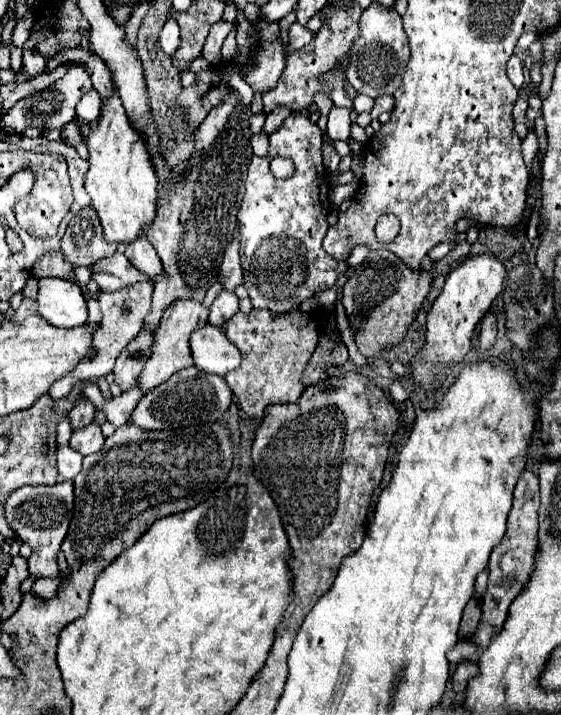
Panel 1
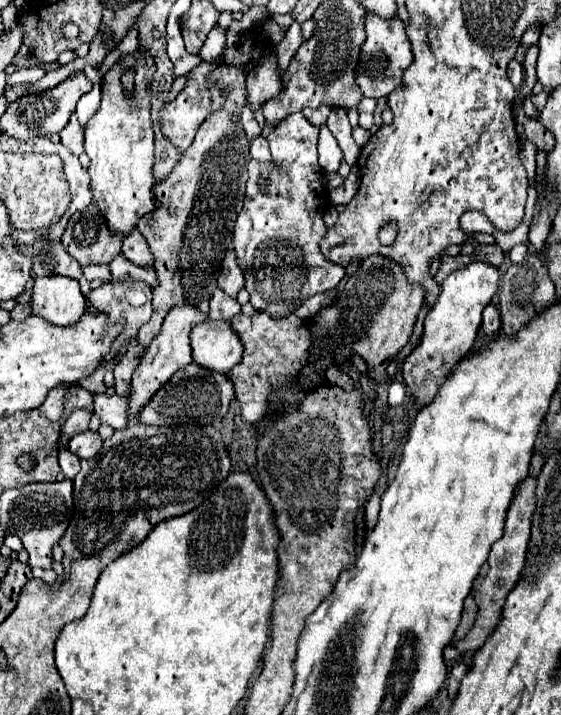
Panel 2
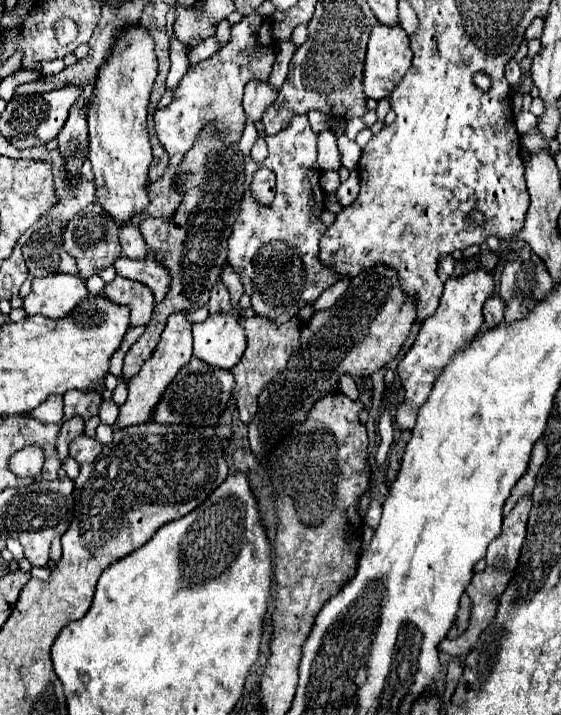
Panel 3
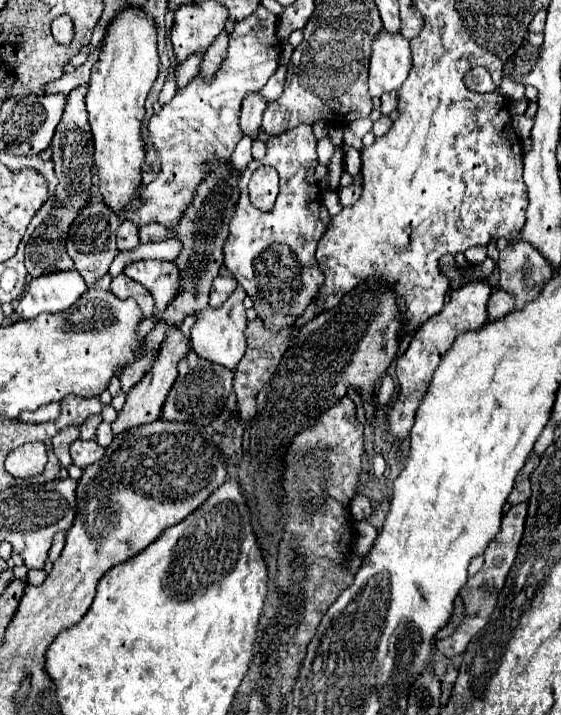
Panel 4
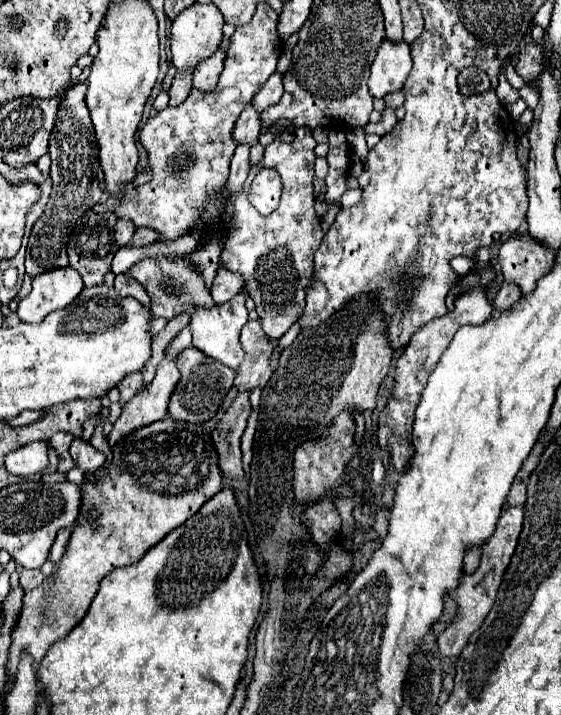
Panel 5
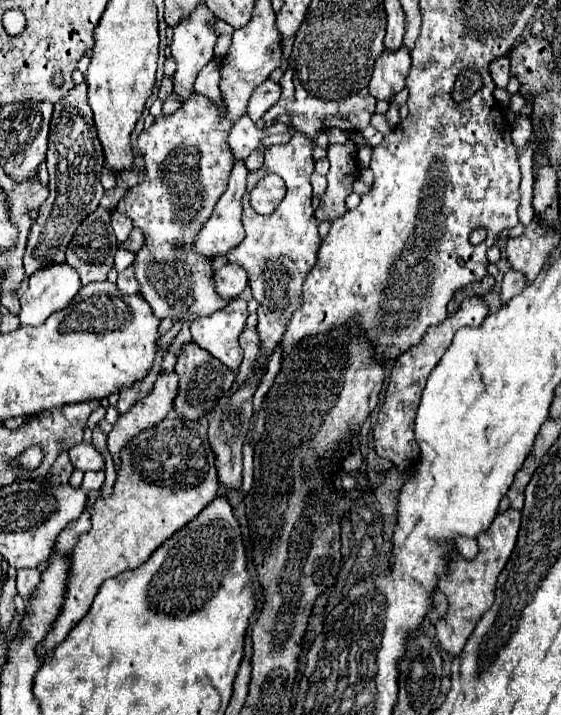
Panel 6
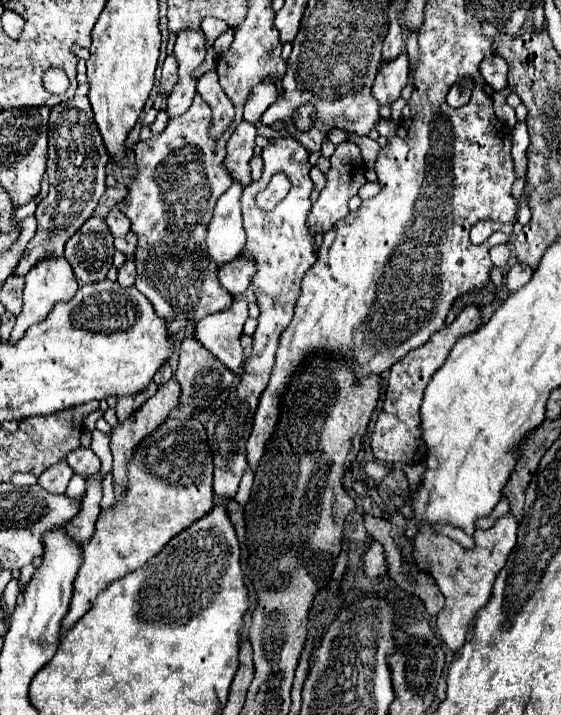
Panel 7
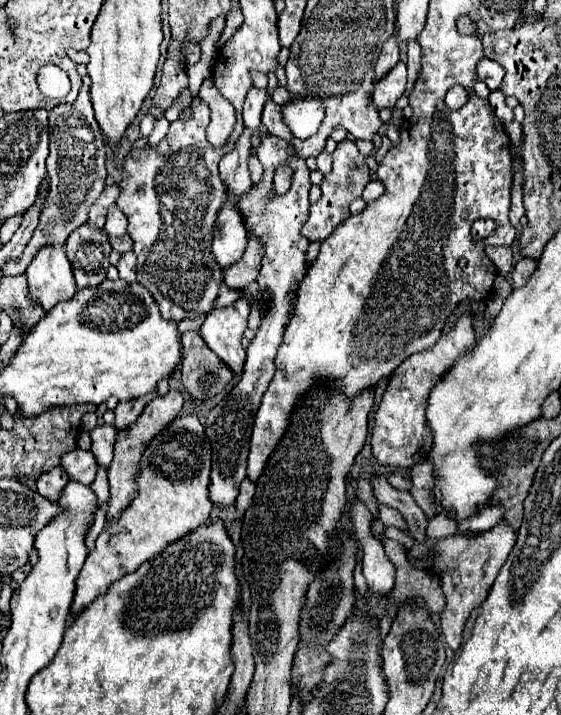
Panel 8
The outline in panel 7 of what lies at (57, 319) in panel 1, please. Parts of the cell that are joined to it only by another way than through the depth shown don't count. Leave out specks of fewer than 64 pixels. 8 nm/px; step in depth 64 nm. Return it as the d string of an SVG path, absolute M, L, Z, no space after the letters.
M48 258L42 260L40 264L36 264L36 268L32 268L32 272L26 274L26 286L24 286L24 308L16 320L16 326L12 330L12 340L18 340L20 334L24 334L32 324L42 322L50 310L54 308L56 302L68 302L72 300L72 296L78 290L78 282L74 276L72 266L64 260L64 258Z

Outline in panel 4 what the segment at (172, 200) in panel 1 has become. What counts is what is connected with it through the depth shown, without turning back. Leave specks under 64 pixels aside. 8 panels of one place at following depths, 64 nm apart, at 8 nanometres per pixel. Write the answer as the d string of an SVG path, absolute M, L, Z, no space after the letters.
M208 162L208 174L198 184L196 196L186 206L184 216L180 218L180 222L174 228L164 228L160 224L146 224L140 228L140 240L142 242L162 242L162 240L170 240L170 238L176 238L182 242L180 254L172 260L180 270L180 280L178 280L180 290L174 296L174 300L168 304L168 308L158 316L160 320L156 322L154 330L144 338L142 350L140 350L142 354L138 354L136 360L128 362L122 368L120 384L122 384L124 392L128 392L144 376L144 372L148 372L148 368L152 366L152 362L158 354L160 344L164 342L164 332L168 330L168 326L180 324L184 320L184 316L208 308L208 294L210 294L212 280L220 274L220 270L224 266L222 264L224 262L224 250L222 248L224 248L224 242L228 238L228 224L236 212L236 204L240 198L238 182L240 182L240 172L232 166L232 162Z

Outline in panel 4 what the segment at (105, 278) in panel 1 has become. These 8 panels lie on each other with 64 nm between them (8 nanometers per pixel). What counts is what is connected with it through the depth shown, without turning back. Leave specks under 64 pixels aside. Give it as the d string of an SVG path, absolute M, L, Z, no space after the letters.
M136 260L124 266L124 274L144 284L156 300L156 310L164 310L176 294L176 266L164 260Z

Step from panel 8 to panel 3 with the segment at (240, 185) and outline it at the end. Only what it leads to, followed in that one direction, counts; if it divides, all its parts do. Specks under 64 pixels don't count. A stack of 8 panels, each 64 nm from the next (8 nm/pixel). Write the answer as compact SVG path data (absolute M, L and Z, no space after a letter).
M250 80L246 84L246 92L244 92L244 112L246 118L252 122L258 122L264 114L264 108L268 104L272 104L278 96L278 90L272 88L272 84L268 80Z

